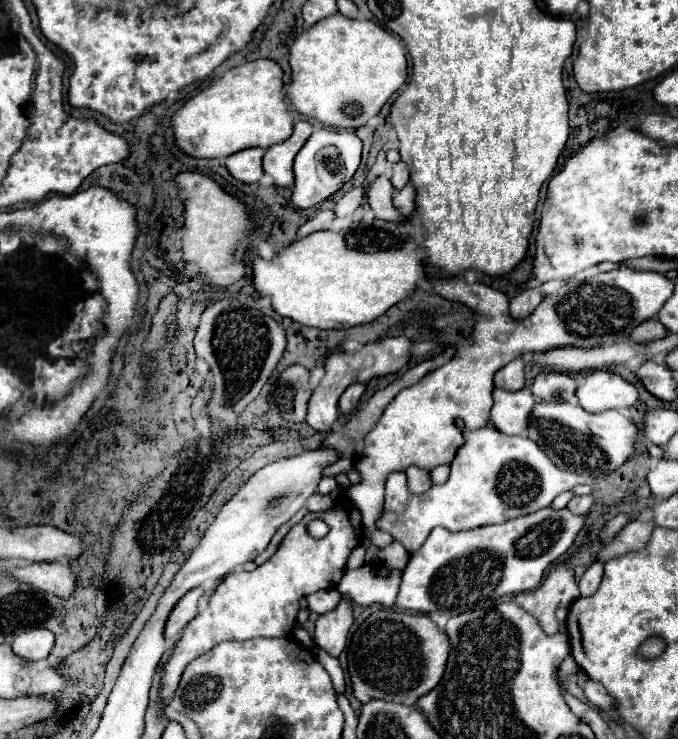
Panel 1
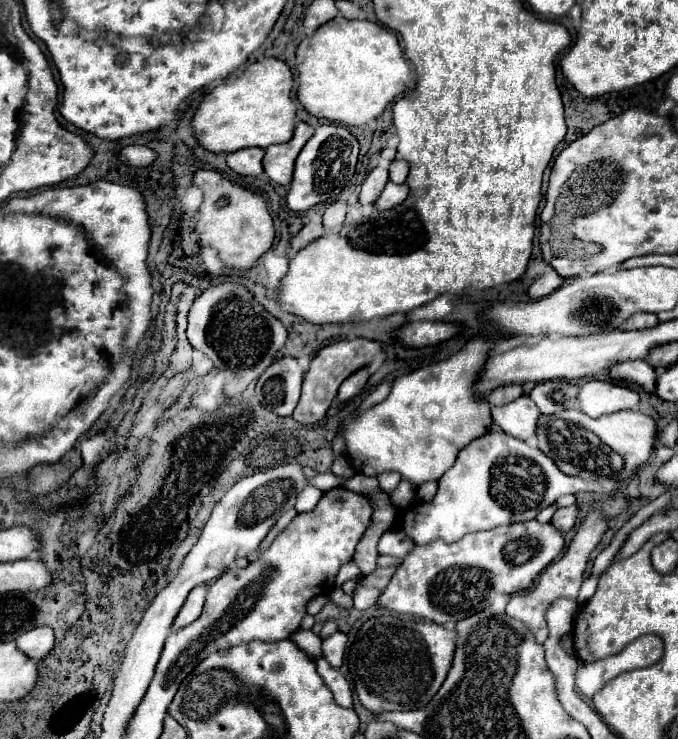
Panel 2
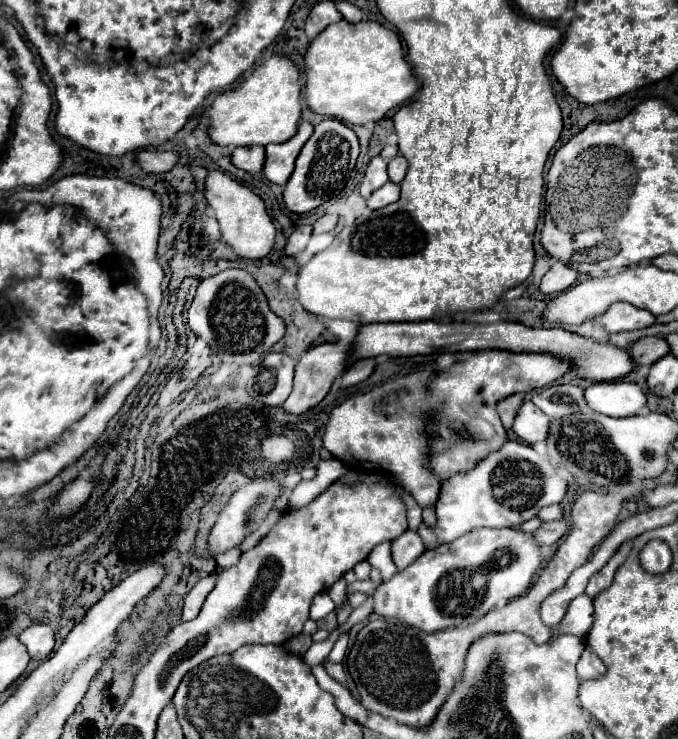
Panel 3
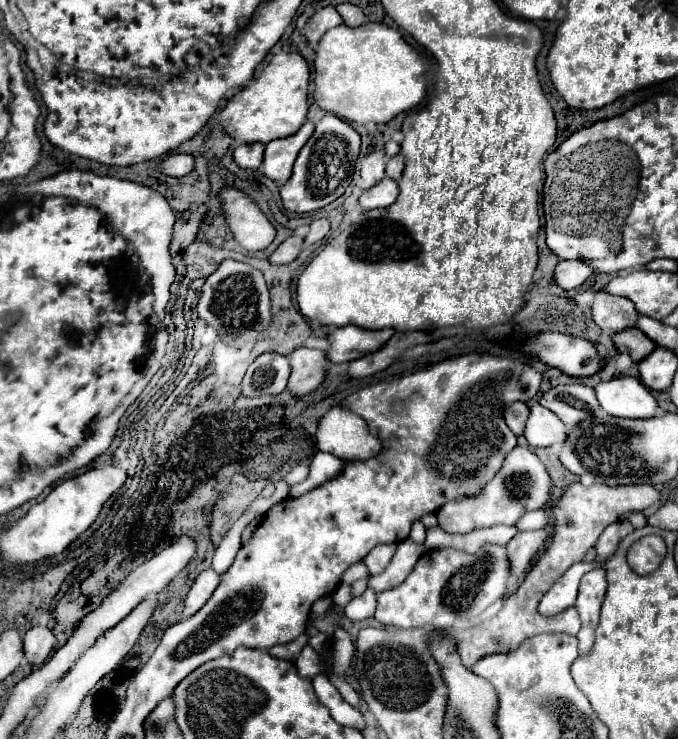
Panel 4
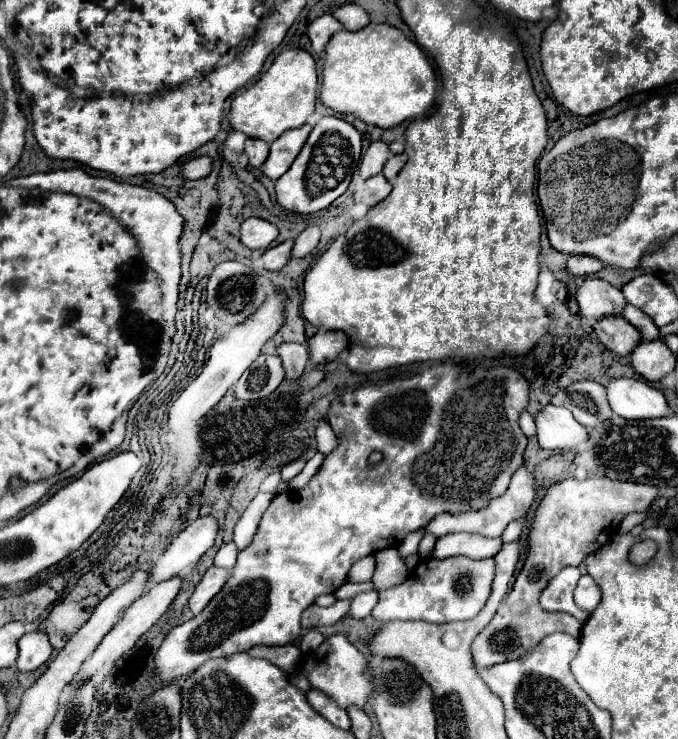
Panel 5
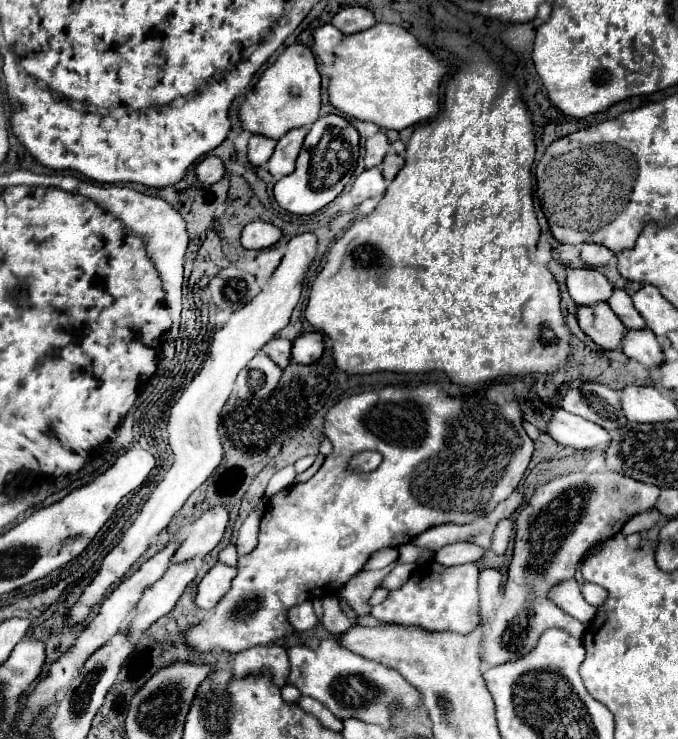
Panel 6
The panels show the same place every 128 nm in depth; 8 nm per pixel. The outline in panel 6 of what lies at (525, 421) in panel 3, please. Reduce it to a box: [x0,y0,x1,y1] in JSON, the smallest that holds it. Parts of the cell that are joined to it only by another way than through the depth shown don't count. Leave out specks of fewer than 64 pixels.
[546,408,610,450]

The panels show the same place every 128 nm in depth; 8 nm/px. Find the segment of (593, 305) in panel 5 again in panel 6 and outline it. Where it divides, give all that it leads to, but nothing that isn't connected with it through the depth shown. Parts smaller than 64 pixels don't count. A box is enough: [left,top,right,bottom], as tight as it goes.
[566,268,614,306]

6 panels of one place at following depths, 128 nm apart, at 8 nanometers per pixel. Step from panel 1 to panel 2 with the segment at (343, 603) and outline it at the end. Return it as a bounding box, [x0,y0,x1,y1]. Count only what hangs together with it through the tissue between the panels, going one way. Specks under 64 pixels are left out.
[322,630,346,668]

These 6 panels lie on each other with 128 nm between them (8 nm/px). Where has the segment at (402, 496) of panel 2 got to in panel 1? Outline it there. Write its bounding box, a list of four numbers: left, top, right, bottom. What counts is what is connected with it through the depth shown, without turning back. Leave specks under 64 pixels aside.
[406,466,432,494]

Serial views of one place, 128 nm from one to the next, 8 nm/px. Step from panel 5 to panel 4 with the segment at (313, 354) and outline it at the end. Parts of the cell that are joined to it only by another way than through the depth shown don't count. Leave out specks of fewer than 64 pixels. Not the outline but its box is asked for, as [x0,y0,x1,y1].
[328,326,392,362]

